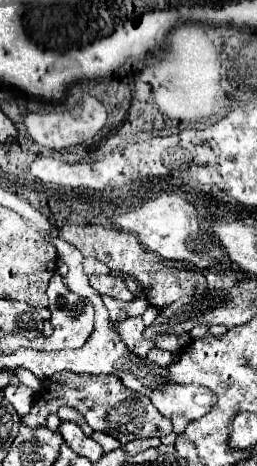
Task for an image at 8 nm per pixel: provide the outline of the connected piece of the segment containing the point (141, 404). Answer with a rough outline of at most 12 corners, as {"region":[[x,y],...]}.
{"region":[[112,374],[42,380],[28,428],[60,406],[122,444],[172,432],[146,396]]}

